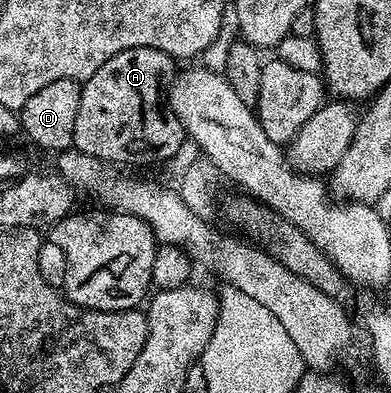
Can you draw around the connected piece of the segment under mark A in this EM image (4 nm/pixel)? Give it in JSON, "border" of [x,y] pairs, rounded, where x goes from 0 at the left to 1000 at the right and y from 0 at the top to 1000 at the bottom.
{"border":[[[335,122],[292,137],[292,148],[240,178],[233,198],[205,214],[205,257],[189,310],[184,377],[210,392],[230,392],[230,402],[263,407],[279,422],[409,417],[417,407],[455,394],[460,374],[476,366],[476,338],[465,310],[430,272],[414,224],[409,234],[409,204],[427,206],[453,181],[450,163],[453,155],[432,132],[391,122]]]}

